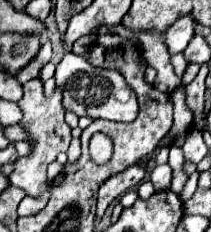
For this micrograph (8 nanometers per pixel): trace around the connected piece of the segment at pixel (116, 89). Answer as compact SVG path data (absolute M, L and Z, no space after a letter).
M68 53L60 61L54 77L56 77L56 85L64 89L64 107L74 111L78 117L130 123L138 115L136 93L132 91L132 87L126 83L124 75L118 69L100 69L90 65L86 57Z

